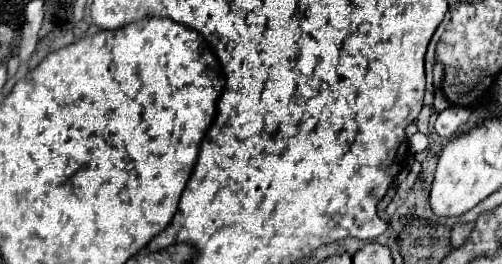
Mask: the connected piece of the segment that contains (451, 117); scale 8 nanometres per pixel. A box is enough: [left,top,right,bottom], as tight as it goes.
[435,106,470,138]

